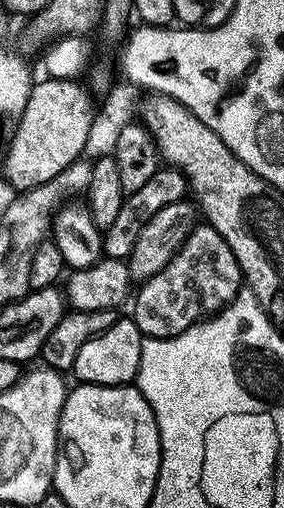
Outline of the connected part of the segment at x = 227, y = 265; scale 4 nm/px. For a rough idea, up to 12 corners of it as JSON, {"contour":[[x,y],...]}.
{"contour":[[199,225],[138,288],[147,339],[176,339],[230,307],[243,270]]}

